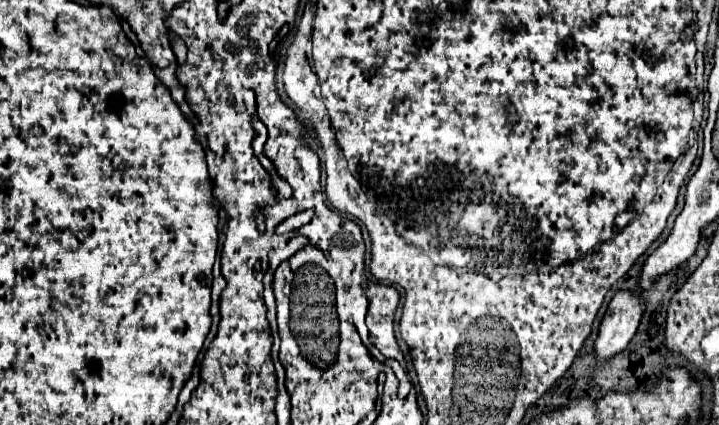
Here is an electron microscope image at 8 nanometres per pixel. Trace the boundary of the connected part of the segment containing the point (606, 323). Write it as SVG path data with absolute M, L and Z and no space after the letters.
M629 292L615 294L601 320L593 344L595 360L607 362L621 350L625 350L629 340L635 336L643 310L645 310L645 302L641 298L635 298Z

